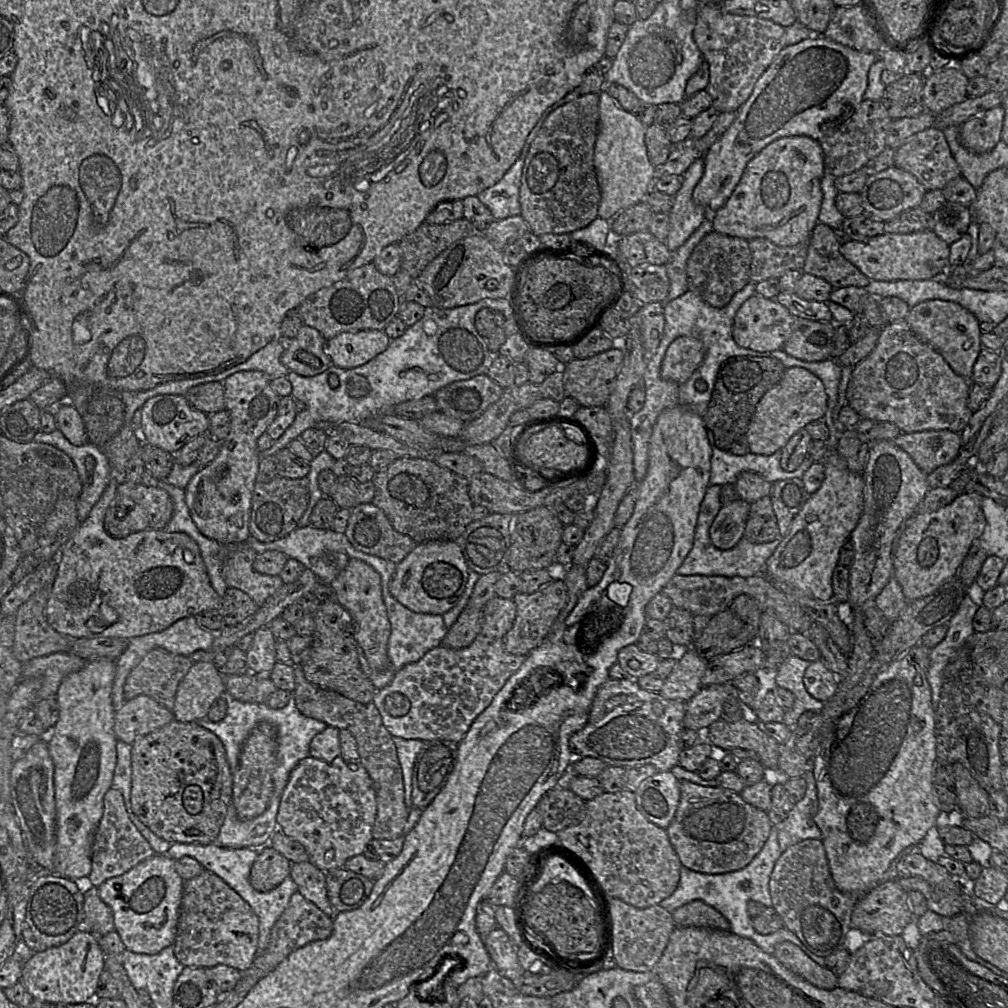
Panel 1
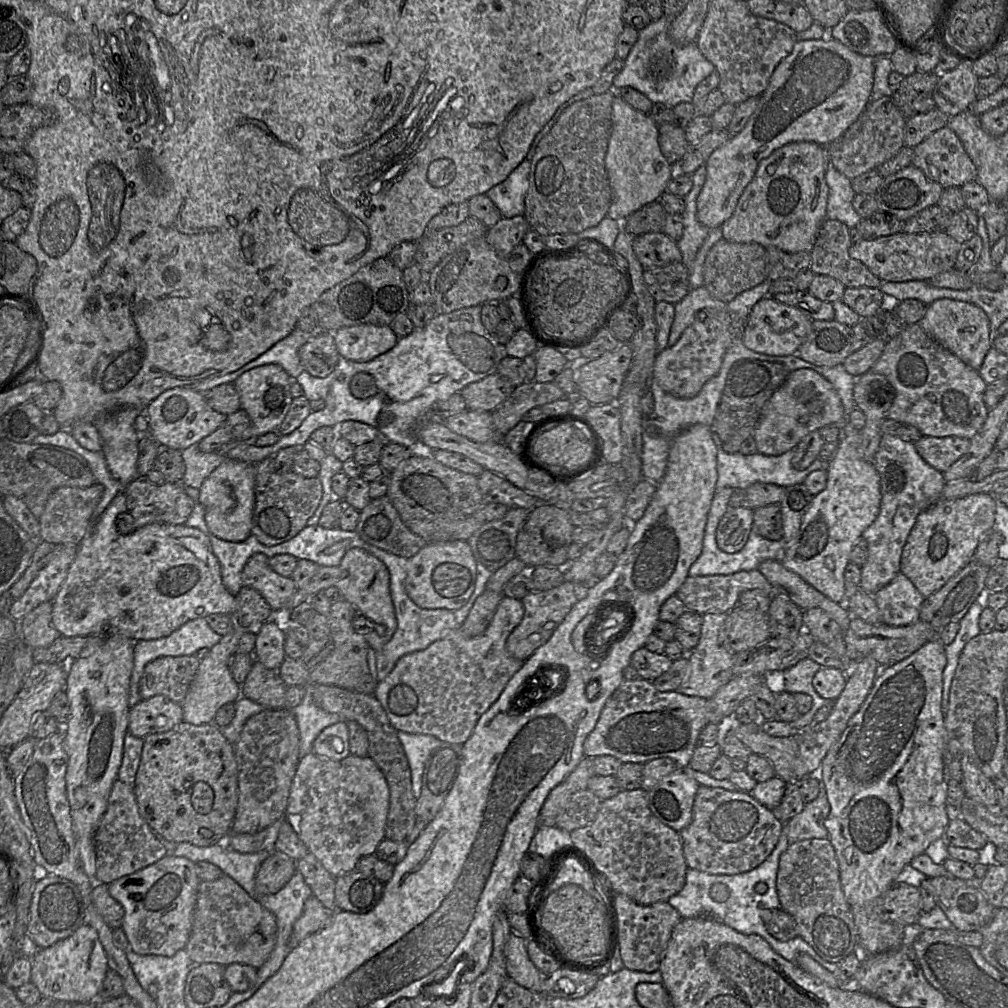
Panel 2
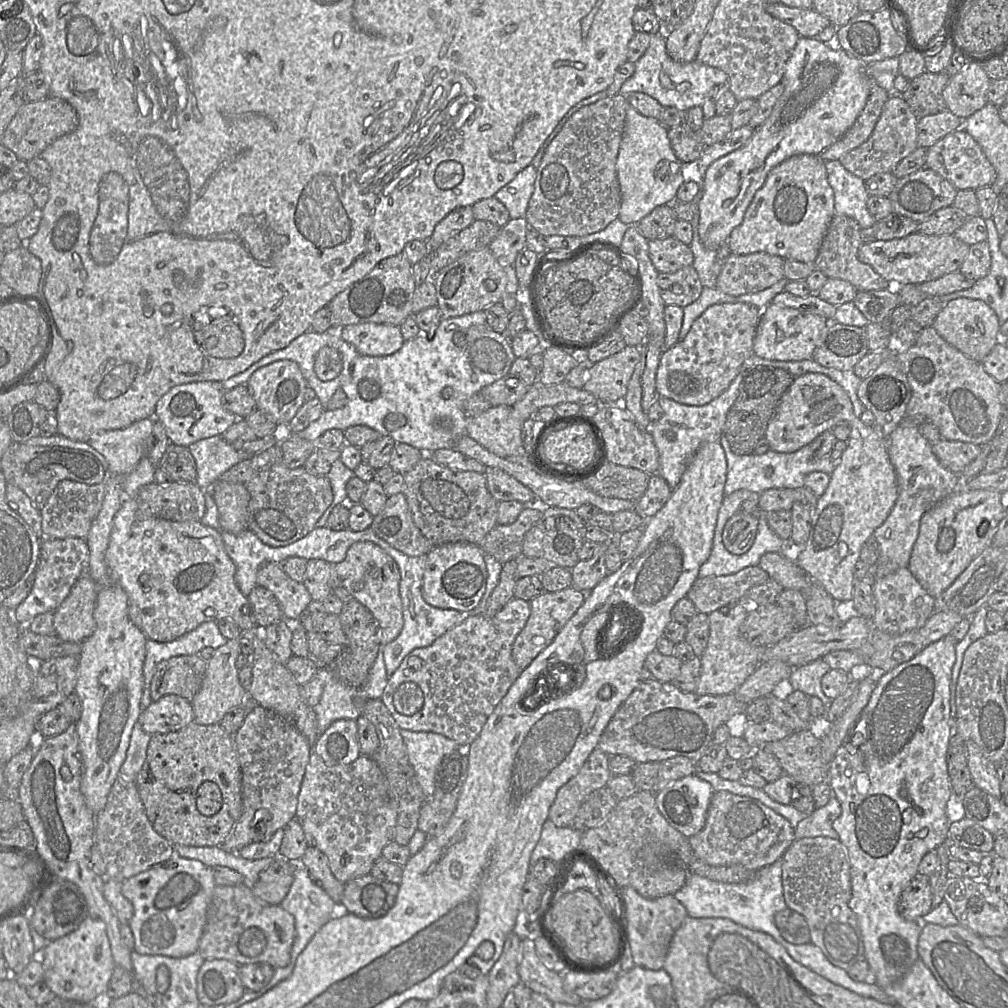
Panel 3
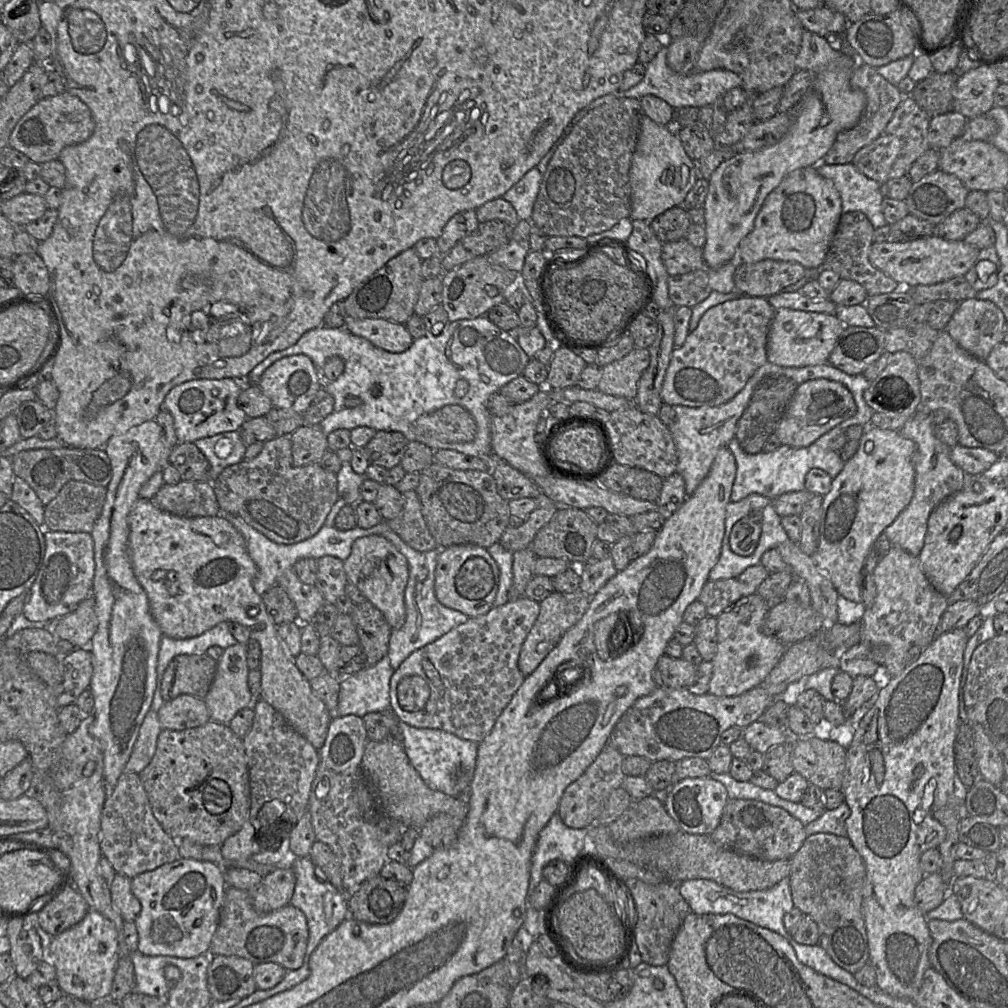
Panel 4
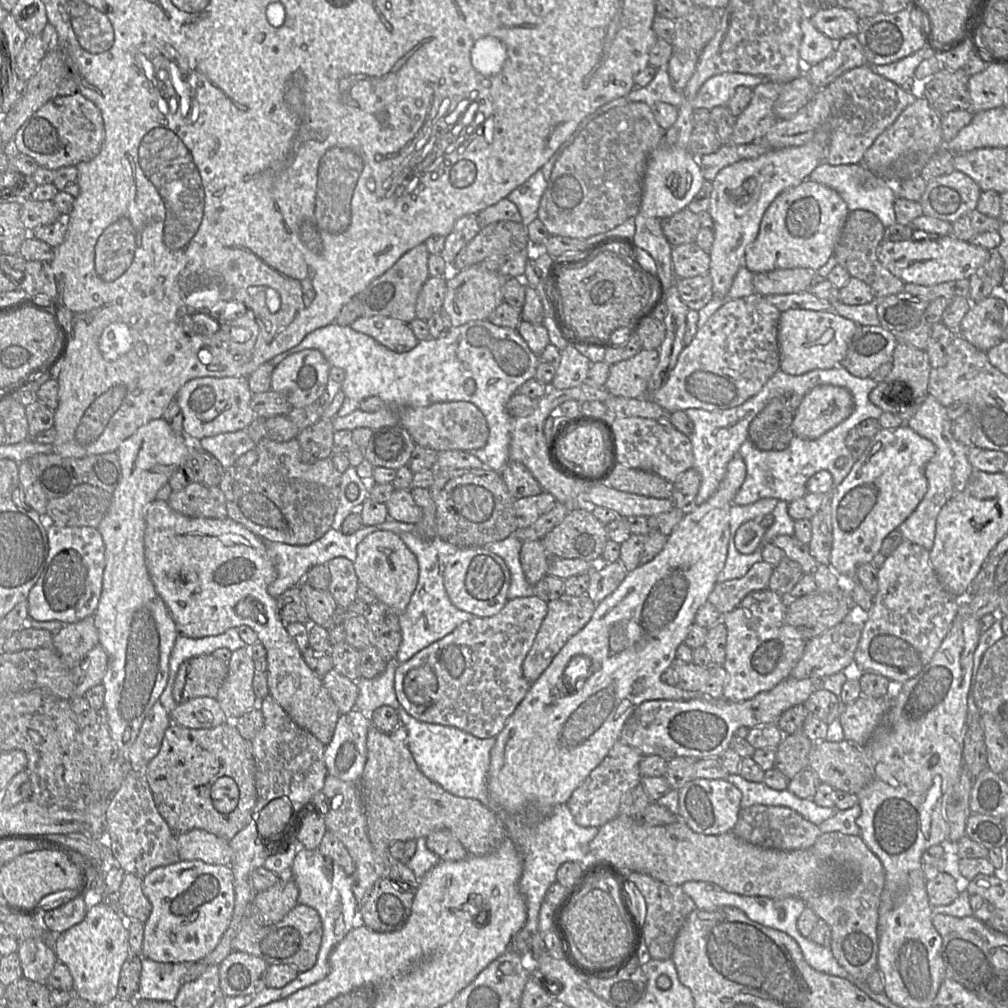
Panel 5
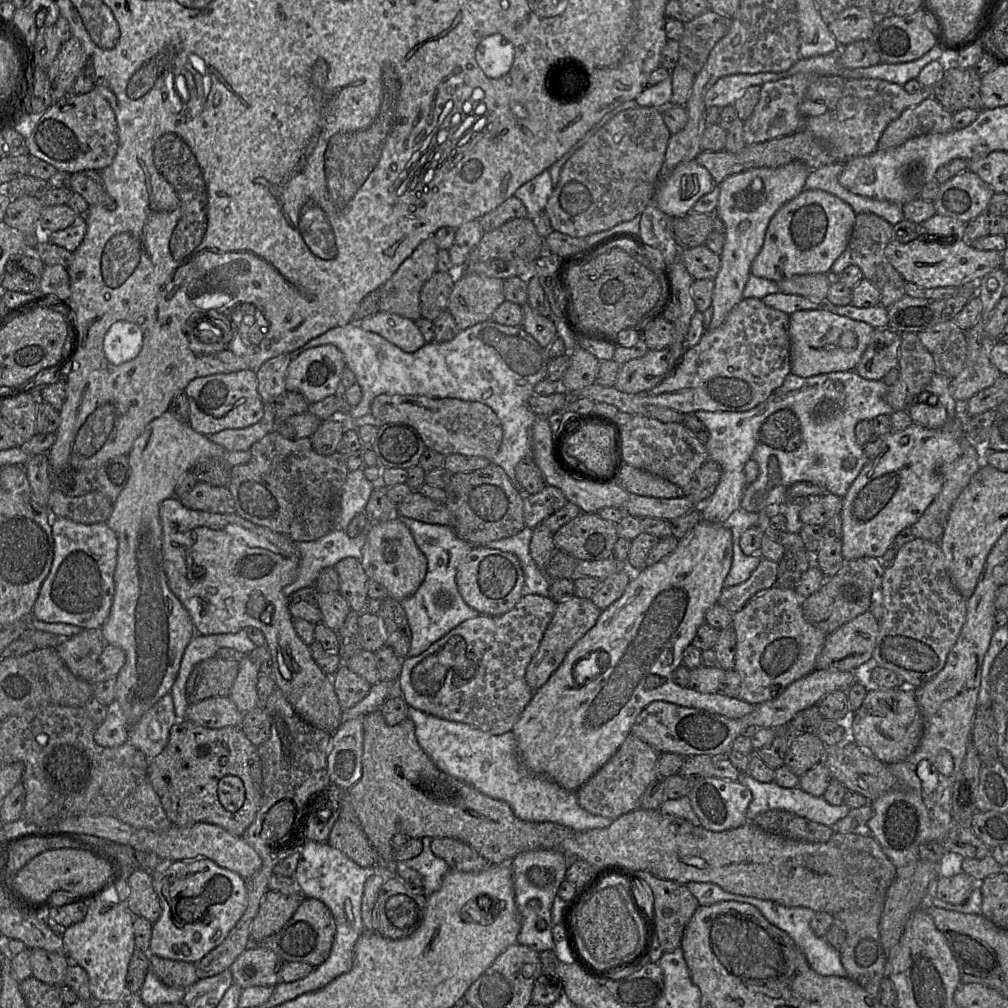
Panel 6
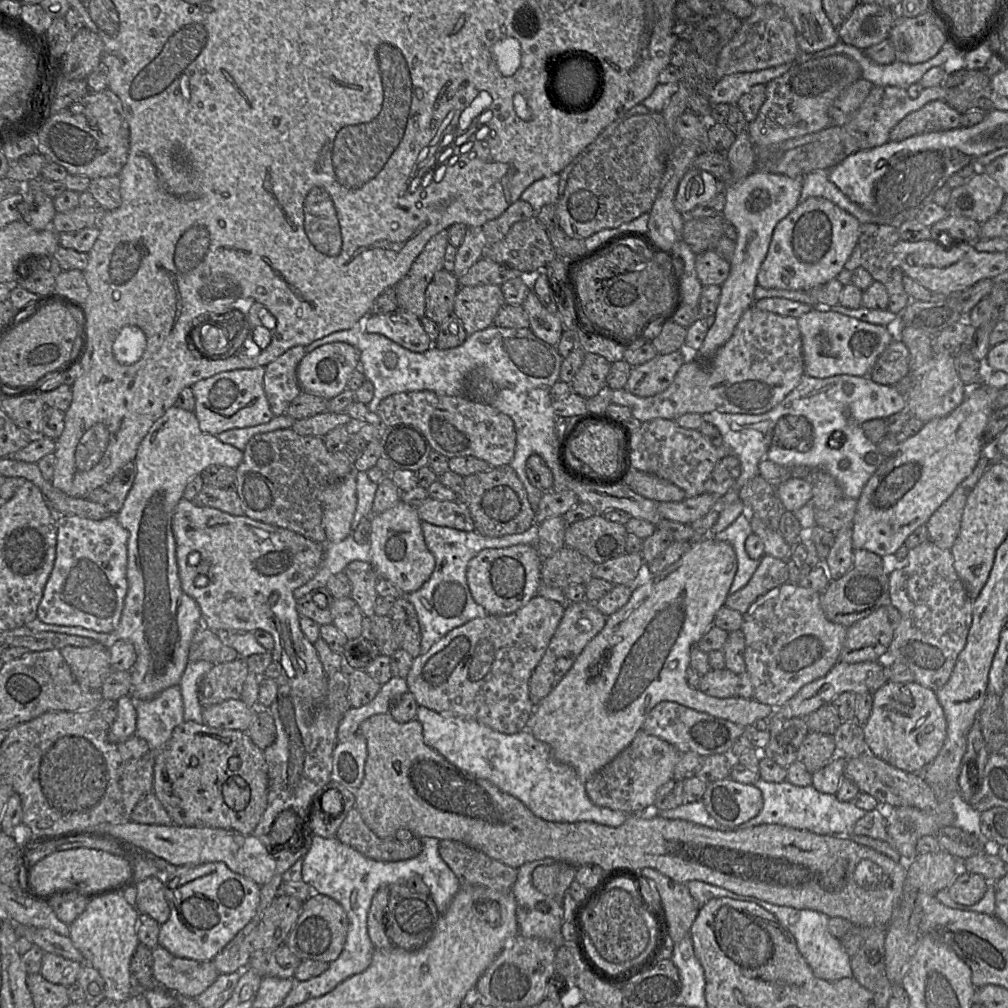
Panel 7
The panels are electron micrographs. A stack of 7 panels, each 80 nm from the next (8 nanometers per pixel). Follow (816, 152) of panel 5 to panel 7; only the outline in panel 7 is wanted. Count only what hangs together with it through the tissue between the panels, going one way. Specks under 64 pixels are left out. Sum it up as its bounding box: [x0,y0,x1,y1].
[696,170,803,360]

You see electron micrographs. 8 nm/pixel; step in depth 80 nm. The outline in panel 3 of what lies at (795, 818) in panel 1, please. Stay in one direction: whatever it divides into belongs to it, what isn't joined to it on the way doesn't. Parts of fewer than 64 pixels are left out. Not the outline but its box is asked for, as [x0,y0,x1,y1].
[794,797,841,840]

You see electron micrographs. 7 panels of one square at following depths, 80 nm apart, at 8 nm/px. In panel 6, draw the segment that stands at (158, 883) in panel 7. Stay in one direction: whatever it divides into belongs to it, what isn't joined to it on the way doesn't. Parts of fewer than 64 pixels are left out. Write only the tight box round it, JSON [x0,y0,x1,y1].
[124,869,162,923]

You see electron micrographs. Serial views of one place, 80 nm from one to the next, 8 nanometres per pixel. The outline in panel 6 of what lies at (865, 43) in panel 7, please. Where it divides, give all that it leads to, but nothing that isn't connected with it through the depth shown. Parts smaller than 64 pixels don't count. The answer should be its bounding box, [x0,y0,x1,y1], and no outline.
[828,6,879,46]

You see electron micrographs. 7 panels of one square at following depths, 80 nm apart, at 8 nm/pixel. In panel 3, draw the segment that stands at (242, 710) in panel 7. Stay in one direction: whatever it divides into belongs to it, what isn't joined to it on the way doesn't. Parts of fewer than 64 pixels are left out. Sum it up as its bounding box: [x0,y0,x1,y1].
[137,694,193,735]

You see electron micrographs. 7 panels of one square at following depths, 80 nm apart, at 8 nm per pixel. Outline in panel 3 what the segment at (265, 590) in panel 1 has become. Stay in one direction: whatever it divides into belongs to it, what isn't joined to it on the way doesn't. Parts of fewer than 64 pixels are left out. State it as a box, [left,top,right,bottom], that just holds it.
[256,562,312,619]

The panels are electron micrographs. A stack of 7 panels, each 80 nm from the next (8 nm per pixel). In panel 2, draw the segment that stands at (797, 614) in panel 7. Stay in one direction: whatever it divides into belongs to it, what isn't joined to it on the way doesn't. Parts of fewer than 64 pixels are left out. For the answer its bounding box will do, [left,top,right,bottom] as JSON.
[677,613,734,698]

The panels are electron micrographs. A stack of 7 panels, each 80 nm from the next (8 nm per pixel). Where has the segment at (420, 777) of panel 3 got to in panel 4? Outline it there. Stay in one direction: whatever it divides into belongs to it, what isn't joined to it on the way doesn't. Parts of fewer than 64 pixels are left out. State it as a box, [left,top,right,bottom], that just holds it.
[398,719,479,797]

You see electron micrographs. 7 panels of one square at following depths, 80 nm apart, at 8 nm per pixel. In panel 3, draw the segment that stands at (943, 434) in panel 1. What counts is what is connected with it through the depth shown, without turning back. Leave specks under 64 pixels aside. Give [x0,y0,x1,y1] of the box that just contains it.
[931,439,982,473]

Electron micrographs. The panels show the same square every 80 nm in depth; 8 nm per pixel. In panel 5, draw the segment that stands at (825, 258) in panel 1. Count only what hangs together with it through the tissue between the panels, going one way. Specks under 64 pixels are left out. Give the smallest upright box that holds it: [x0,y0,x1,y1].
[833,209,905,299]

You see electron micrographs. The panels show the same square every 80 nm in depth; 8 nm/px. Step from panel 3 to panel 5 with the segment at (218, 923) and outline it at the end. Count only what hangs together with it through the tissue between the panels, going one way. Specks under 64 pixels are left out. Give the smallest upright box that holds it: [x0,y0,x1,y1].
[232,904,322,973]

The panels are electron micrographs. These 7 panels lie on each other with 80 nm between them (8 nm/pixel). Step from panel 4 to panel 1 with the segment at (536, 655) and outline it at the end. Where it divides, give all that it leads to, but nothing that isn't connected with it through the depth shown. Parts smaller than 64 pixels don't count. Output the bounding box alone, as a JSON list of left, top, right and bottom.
[503,580,567,655]

